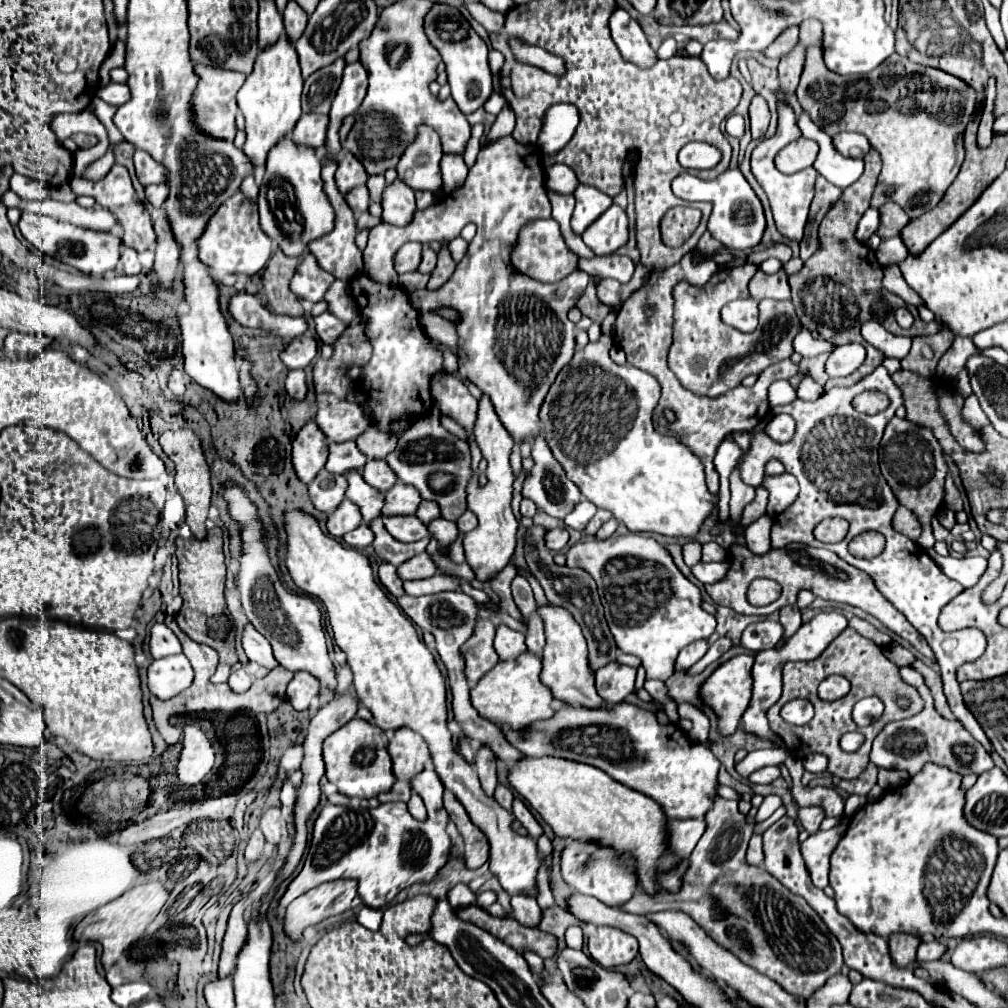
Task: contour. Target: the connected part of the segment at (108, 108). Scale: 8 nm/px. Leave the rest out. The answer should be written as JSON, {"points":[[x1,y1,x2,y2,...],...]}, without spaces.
{"points":[[97,97,93,99,92,103,95,107,95,115,105,126,105,129,107,129,108,138,109,141,111,141,111,145,113,145,113,143,119,143,119,141,123,141,123,137,121,137,121,135,117,135,117,131,115,131,115,124,112,120,117,107,109,105]]}

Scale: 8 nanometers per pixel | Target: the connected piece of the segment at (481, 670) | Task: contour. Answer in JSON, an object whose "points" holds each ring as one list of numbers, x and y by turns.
{"points":[[477,617,473,635,461,645,461,655,465,659,465,677,469,687,473,687,489,669,499,663,499,657,493,649,497,625,489,617]]}

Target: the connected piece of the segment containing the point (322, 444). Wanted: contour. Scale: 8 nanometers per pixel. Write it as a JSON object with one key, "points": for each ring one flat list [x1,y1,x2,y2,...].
{"points":[[309,421,293,439,293,469,303,483,311,483,315,475,325,467,327,441,321,429]]}

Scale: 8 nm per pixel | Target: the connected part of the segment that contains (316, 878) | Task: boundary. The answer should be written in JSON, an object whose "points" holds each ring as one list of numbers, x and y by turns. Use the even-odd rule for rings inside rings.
{"points":[[423,769,419,773,419,783,427,783,427,789,429,789,427,821,425,823,415,821,409,815,405,803,383,803,377,809,351,809,351,807,325,805,323,811,319,813,319,817,315,819,313,839,309,845,309,855,303,863,303,869,289,883,285,895,279,901,279,907,287,907,295,897,299,897,301,893,305,893,305,891,309,891,309,889,313,889,325,881,357,879,363,903,373,907,373,909,383,909,401,889,405,889,417,881,431,881,435,877,437,869,441,869,441,865,445,865,445,859,447,859,449,849,451,849,451,841,449,841,449,835,445,833,447,811,443,807,443,783,441,783,441,779,437,777,437,773,433,769],[411,837,413,837,413,849,419,849,419,857,407,859,405,851,411,849]]}

